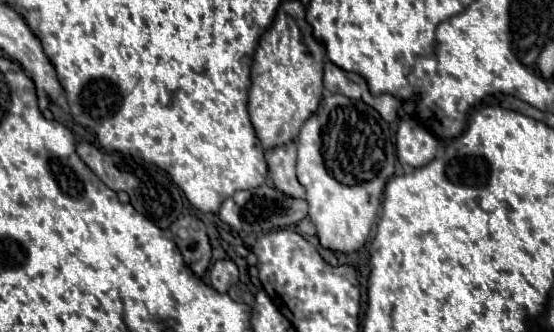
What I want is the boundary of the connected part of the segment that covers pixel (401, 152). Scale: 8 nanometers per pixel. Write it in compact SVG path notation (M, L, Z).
M406 119L400 121L396 133L396 155L402 165L424 167L436 155L436 139L434 135L418 121Z

